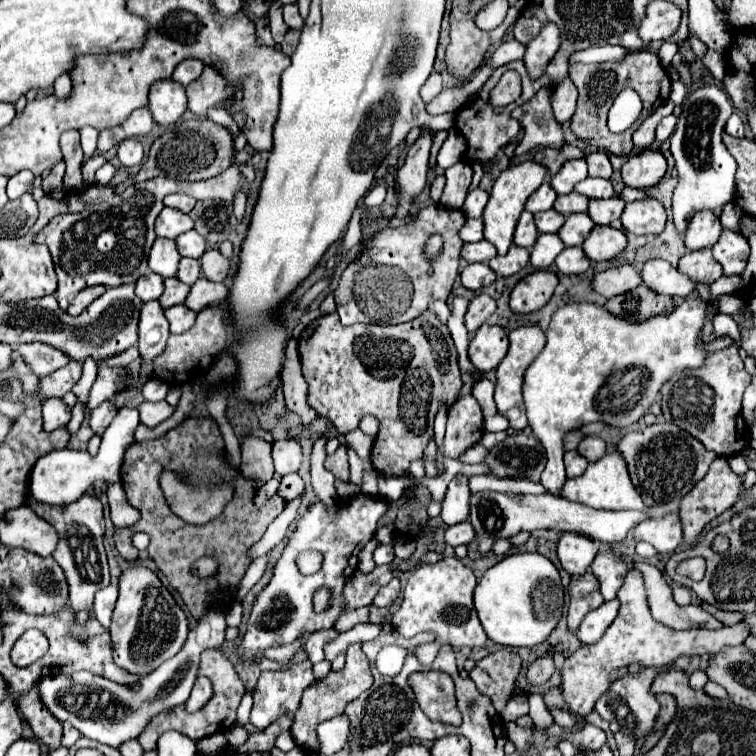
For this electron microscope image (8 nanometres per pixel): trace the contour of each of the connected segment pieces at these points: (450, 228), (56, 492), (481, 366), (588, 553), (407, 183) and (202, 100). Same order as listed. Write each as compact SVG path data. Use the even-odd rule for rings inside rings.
M432 204L416 212L408 224L386 228L372 234L372 238L362 240L362 252L348 264L346 274L338 284L338 312L342 314L342 324L402 324L418 318L434 300L446 302L458 276L460 250L464 246L458 232L464 222L466 218L462 210ZM432 234L440 234L444 238L444 248L434 256L434 260L426 256L426 242ZM430 268L434 270L432 276L428 276Z
M120 408L112 424L106 428L100 444L100 452L96 456L88 454L88 450L50 450L44 454L30 472L30 496L38 502L46 504L72 504L80 500L90 488L96 486L96 482L120 482L120 468L126 454L126 448L134 444L134 428L138 428L140 416L136 408Z
M488 322L482 324L482 328L478 328L468 346L470 362L482 372L496 368L506 356L506 352L508 352L506 330L498 324L488 324Z
M566 532L558 542L558 560L570 576L580 576L592 564L600 550L600 542L582 534Z
M422 126L422 132L420 132L418 140L410 146L410 150L406 154L404 166L396 172L398 184L400 184L400 204L397 205L397 212L394 216L399 219L408 214L412 198L418 196L424 190L430 146L432 146L430 128Z
M206 66L200 78L196 78L192 84L186 86L186 94L188 94L188 108L196 116L204 118L210 106L222 104L228 96L234 94L234 86L214 66Z

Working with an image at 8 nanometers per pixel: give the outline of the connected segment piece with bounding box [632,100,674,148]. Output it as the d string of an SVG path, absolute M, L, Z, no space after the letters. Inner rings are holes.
M668 100L666 104L662 104L660 108L656 108L656 110L640 124L640 128L638 128L638 130L634 132L634 136L632 136L636 148L648 148L648 146L654 142L654 130L656 130L656 126L658 126L658 122L660 122L664 116L672 114L672 108L674 108L674 102Z

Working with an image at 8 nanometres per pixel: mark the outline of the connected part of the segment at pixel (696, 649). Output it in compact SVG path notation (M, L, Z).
M630 570L628 576L624 578L624 584L618 590L618 600L622 604L620 612L616 620L610 624L610 628L606 628L602 640L598 640L598 644L580 646L574 654L566 658L560 670L560 678L562 678L560 694L566 706L570 708L570 712L578 714L580 718L586 718L592 712L594 700L608 690L610 682L620 672L624 672L630 662L642 662L642 666L666 666L682 654L714 656L724 646L742 644L750 634L746 624L724 626L720 630L706 630L706 628L674 630L674 628L666 628L664 624L658 624L650 614L642 572L636 572L636 570Z

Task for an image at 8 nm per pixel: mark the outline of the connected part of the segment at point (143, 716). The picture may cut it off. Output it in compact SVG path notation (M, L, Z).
M208 612L198 622L198 626L190 630L190 636L182 652L178 652L174 660L166 660L162 668L156 668L150 676L140 680L134 688L114 684L90 672L80 672L80 678L58 674L58 676L46 676L38 682L40 700L52 712L56 720L70 722L84 736L118 748L124 740L138 738L138 734L144 730L144 726L154 714L158 714L160 710L184 704L188 700L192 684L196 680L196 670L198 670L198 660L202 650L222 646L224 632L226 632L226 620L222 612Z

